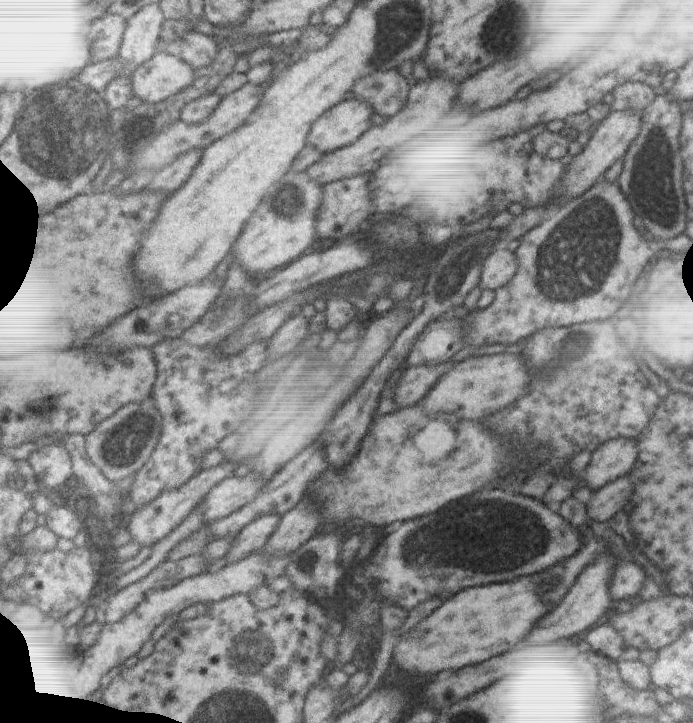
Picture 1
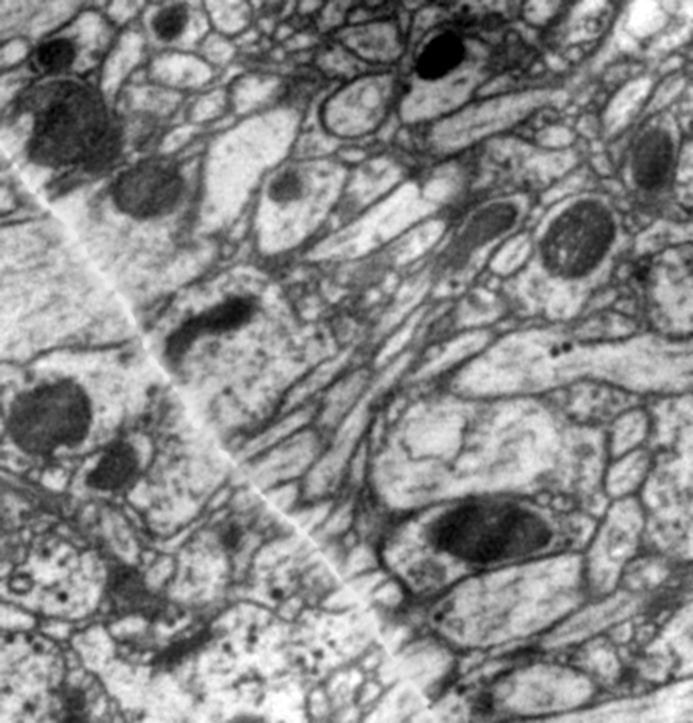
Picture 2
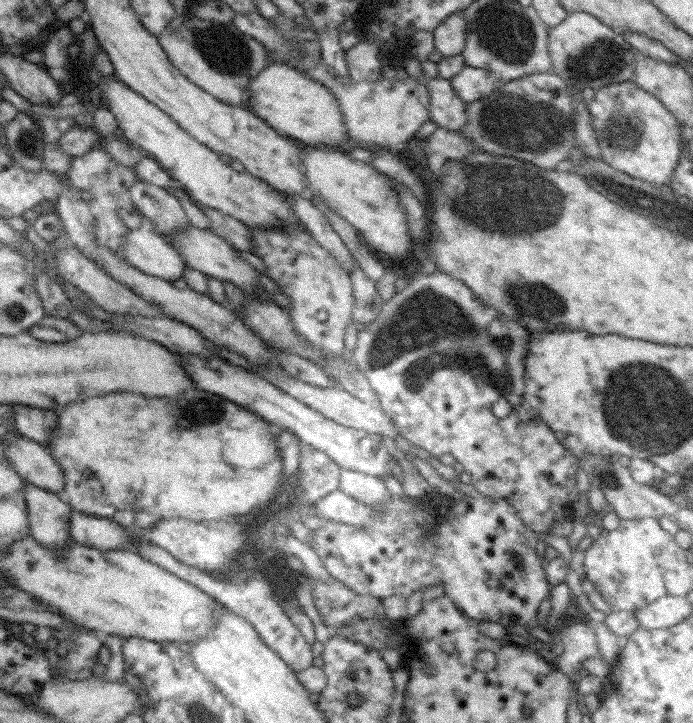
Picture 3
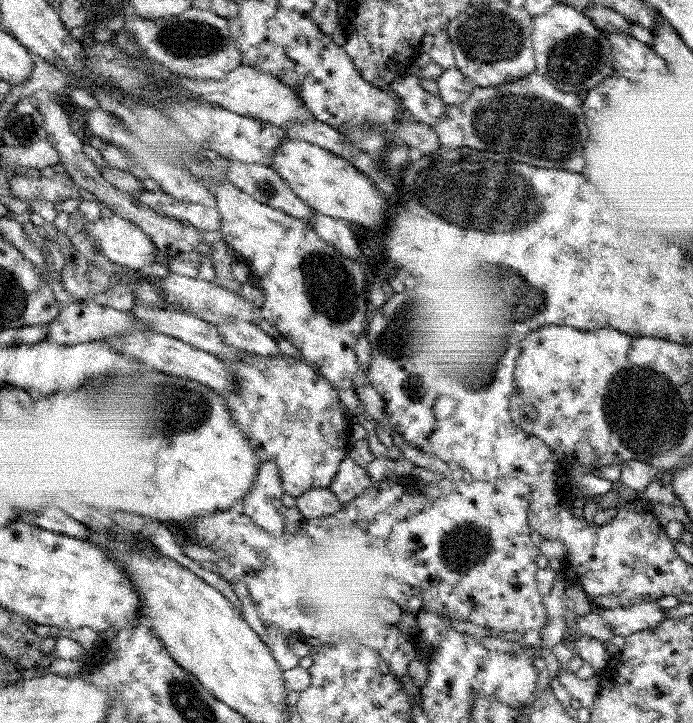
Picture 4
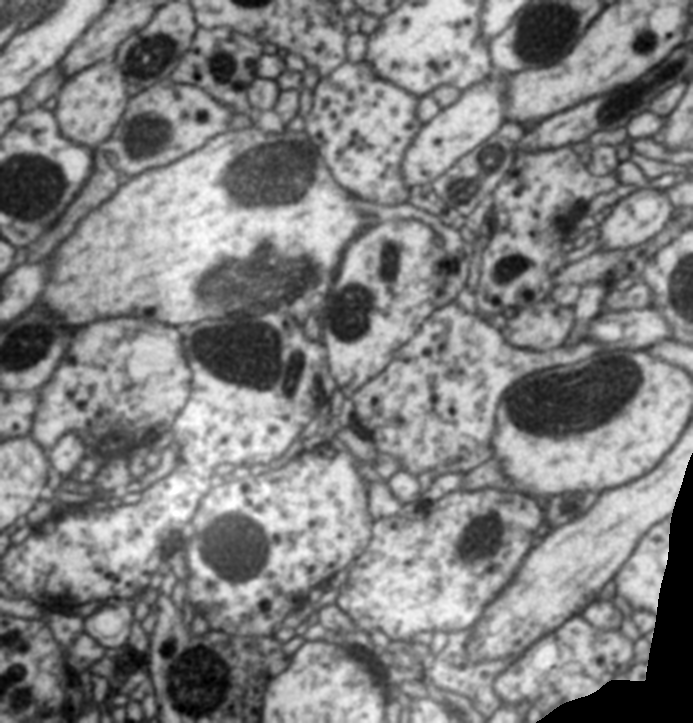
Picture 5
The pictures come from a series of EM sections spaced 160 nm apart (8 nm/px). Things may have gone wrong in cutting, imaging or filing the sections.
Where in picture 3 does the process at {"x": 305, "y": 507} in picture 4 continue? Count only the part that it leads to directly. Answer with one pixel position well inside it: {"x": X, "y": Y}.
{"x": 336, "y": 507}

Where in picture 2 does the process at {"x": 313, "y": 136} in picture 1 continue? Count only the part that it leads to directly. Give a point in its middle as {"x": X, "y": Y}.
{"x": 357, "y": 109}

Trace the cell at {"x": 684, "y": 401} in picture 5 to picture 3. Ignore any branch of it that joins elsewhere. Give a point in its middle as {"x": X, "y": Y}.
{"x": 197, "y": 457}

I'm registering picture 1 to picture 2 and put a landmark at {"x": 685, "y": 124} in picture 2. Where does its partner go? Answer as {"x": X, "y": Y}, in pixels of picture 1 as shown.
{"x": 692, "y": 133}

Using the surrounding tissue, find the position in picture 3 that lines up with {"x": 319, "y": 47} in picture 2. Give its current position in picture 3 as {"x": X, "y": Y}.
{"x": 366, "y": 56}

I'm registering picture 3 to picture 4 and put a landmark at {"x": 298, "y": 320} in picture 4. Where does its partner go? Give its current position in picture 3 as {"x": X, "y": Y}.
{"x": 298, "y": 320}

